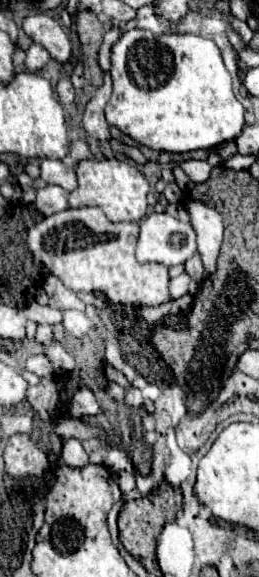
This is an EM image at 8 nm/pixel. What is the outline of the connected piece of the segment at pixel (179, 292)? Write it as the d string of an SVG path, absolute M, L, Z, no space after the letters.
M185 272L170 281L169 290L171 299L178 299L188 291L188 286L191 281L189 275Z

